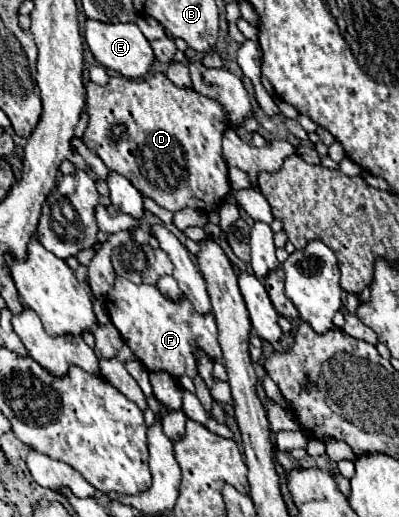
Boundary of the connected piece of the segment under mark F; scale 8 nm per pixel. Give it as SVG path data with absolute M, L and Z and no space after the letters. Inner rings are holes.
M116 277L112 293L106 297L106 307L122 339L148 371L168 371L172 377L188 375L194 379L198 375L194 357L196 349L204 351L204 347L212 347L206 351L212 361L222 357L212 313L200 315L186 297L176 303L164 297L156 285L134 285L124 277Z

